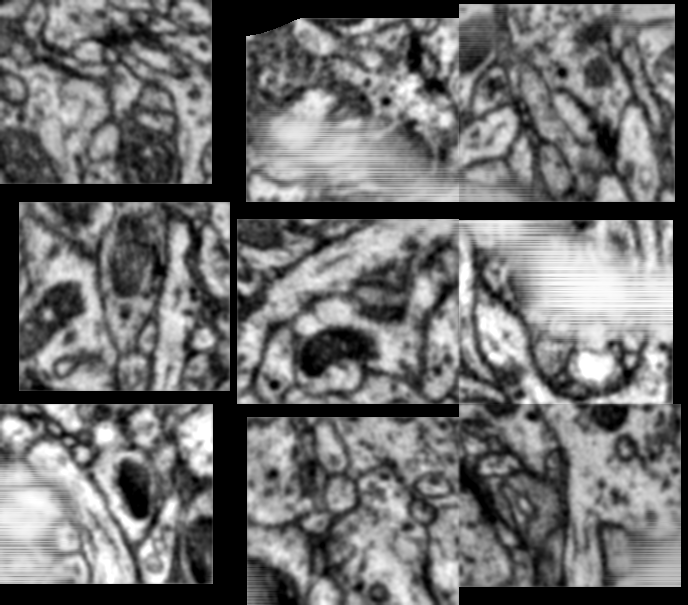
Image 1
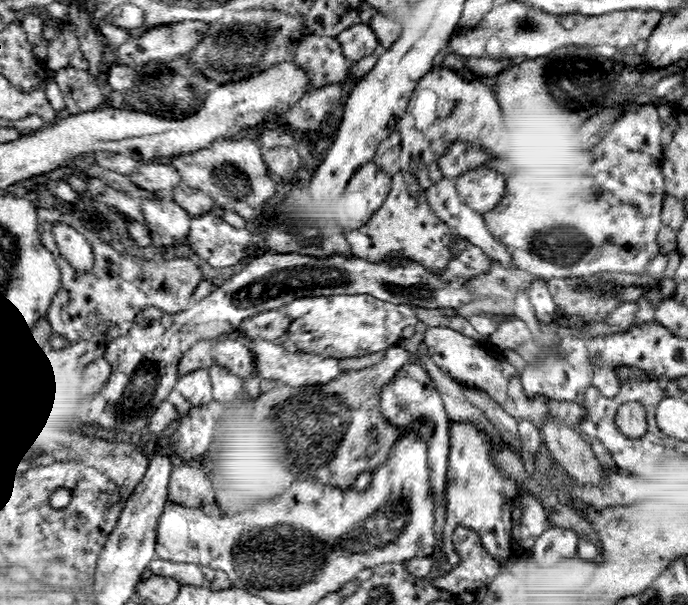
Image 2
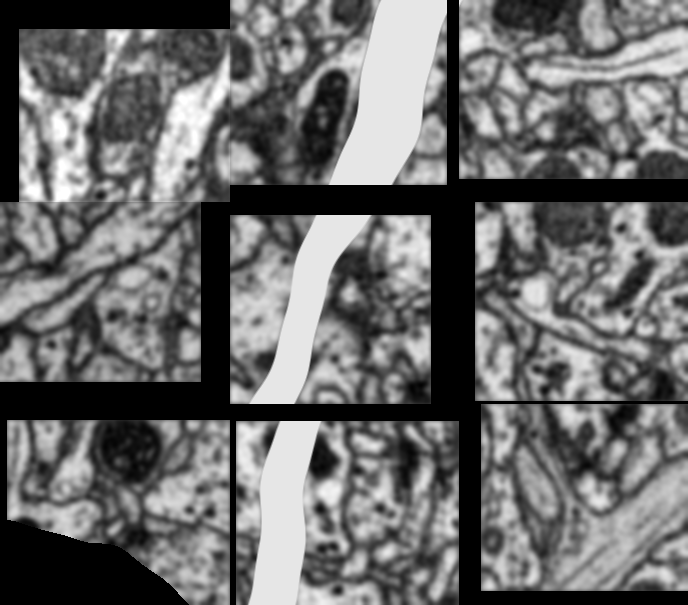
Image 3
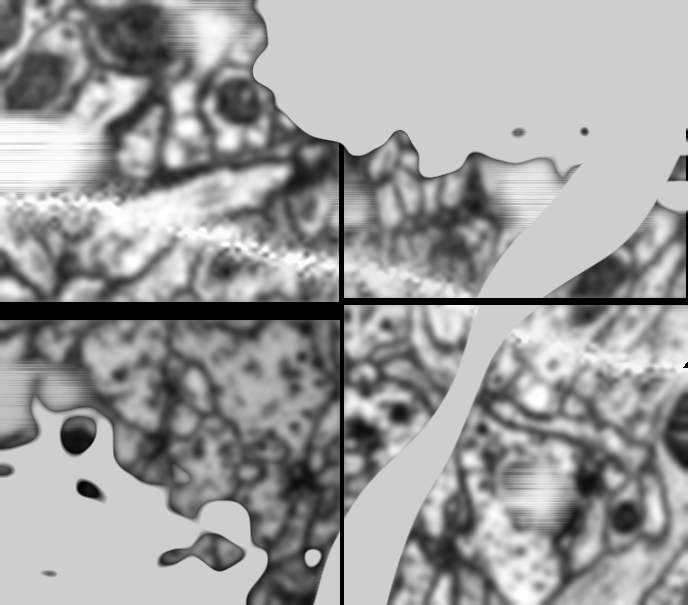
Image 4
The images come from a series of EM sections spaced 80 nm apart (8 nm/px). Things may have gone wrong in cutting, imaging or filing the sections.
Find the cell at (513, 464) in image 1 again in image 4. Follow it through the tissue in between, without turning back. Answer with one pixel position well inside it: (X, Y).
(351, 464)

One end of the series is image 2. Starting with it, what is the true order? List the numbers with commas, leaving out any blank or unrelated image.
2, 3, 4, 1

